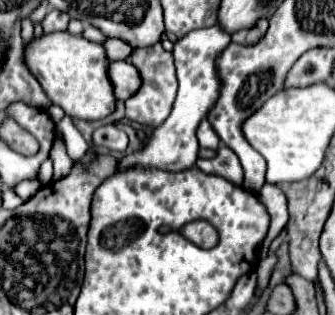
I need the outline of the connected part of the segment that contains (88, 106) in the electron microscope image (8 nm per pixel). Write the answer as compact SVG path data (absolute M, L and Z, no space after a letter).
M69 31L43 33L39 39L33 39L25 45L23 61L33 77L37 77L41 83L47 97L69 117L97 121L105 119L115 109L115 99L105 75L105 49L99 43L71 35Z

